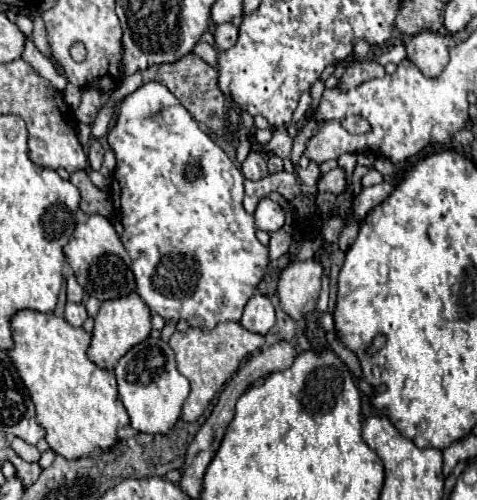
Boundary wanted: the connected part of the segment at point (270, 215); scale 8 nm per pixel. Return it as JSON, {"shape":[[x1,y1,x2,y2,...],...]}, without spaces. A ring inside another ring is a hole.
{"shape":[[265,197,265,199,259,201,253,217,255,217,257,229,263,229,267,233,275,233,285,223,285,215,281,211,281,205,275,203,275,201,271,201,269,197]]}

